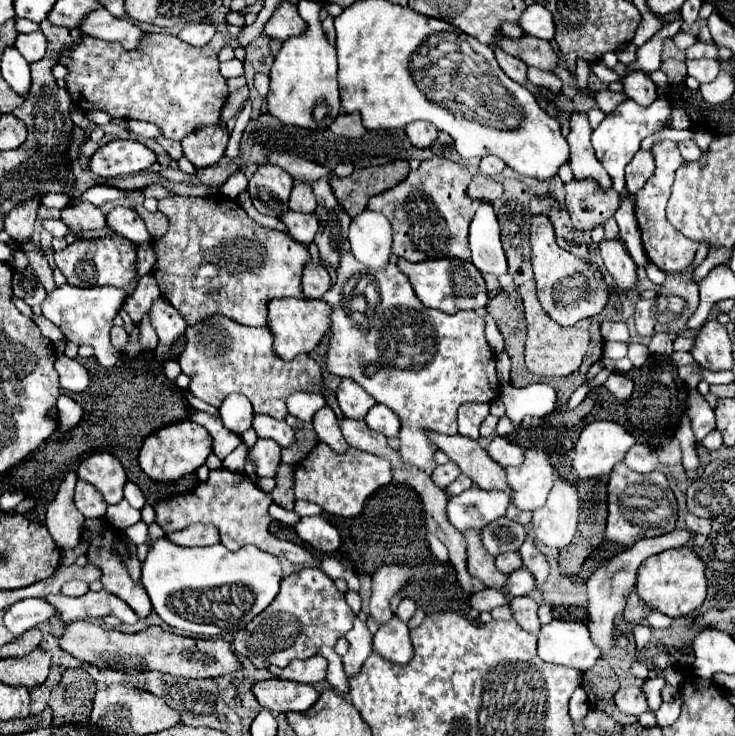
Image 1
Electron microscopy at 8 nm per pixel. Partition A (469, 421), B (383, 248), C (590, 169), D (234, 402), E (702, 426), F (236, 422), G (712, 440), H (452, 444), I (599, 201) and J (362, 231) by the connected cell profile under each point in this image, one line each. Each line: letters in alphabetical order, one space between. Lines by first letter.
A
B J
C
D F
E
G
H
I

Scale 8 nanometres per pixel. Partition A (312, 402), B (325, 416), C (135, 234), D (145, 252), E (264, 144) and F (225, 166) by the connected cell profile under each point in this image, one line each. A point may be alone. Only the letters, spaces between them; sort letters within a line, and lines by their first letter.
A
B
C
D
E F

